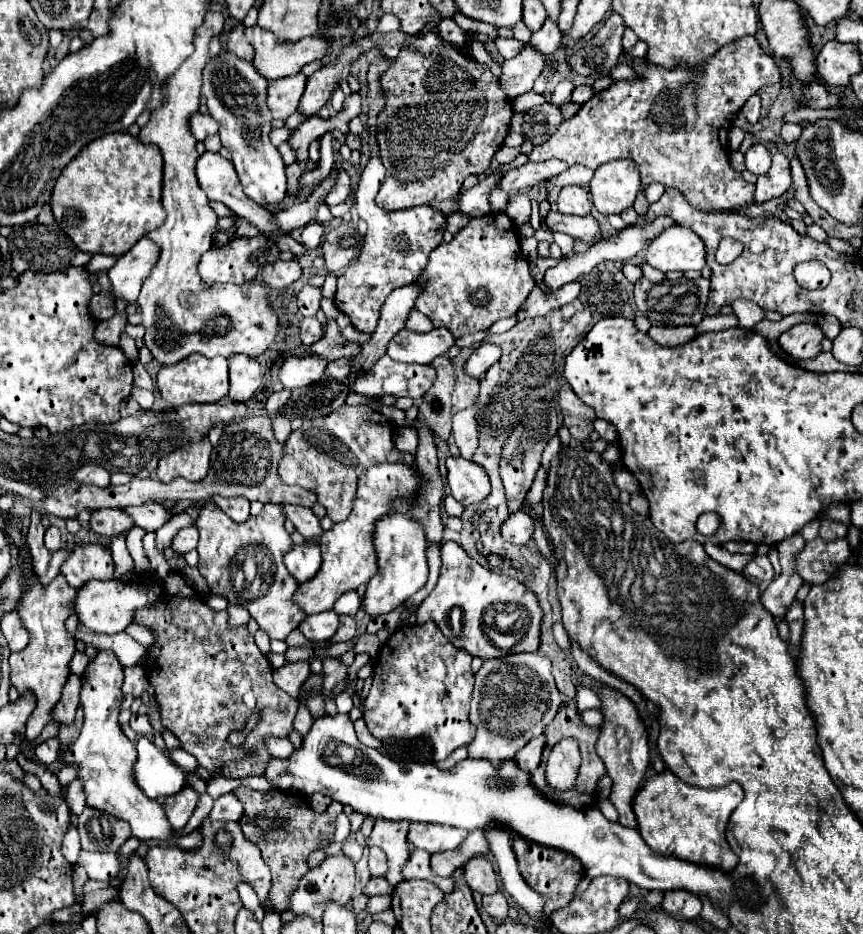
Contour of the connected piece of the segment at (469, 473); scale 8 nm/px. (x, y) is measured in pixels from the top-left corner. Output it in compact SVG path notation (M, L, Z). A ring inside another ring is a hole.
M461 456L447 458L447 482L453 498L463 506L481 502L491 492L487 472L479 464Z

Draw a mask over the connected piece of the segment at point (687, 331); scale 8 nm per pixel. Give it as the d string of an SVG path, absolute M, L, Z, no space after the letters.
M651 326L647 334L659 344L659 346L677 346L693 340L697 336L697 330L693 326Z

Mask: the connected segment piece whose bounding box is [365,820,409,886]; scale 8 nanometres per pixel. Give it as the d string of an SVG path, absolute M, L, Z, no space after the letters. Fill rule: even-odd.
M375 820L371 834L367 836L367 846L379 846L387 852L389 872L387 882L397 886L403 882L401 868L409 858L409 844L407 844L409 824L405 820Z

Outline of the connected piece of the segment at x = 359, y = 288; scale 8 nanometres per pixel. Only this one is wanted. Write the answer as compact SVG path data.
M379 55L375 62L371 62L369 72L367 72L367 124L369 124L369 162L361 174L359 188L355 192L357 200L357 212L359 218L367 222L367 234L365 234L365 244L361 248L361 254L353 266L349 266L339 278L337 278L337 294L335 294L335 306L339 312L347 314L351 324L365 334L371 334L379 322L381 316L381 306L387 300L387 296L401 286L407 286L415 282L415 278L423 272L427 266L427 258L431 250L443 240L443 230L445 230L445 216L423 204L417 208L409 210L399 210L399 212L383 212L375 204L375 195L379 191L382 181L385 179L385 171L381 160L379 160L379 146L375 138L375 126L377 126L377 116L385 106L385 92L381 90L381 76L389 70L391 62L383 59Z

